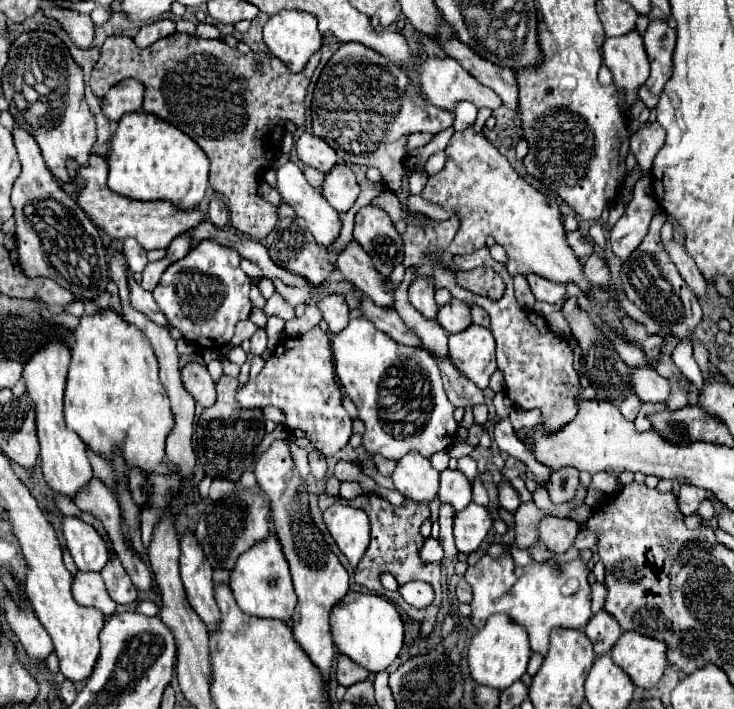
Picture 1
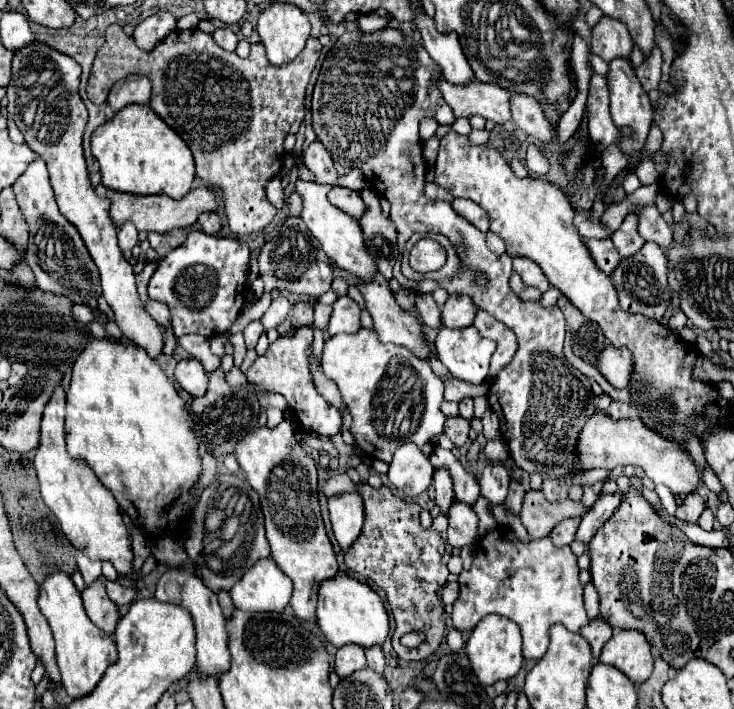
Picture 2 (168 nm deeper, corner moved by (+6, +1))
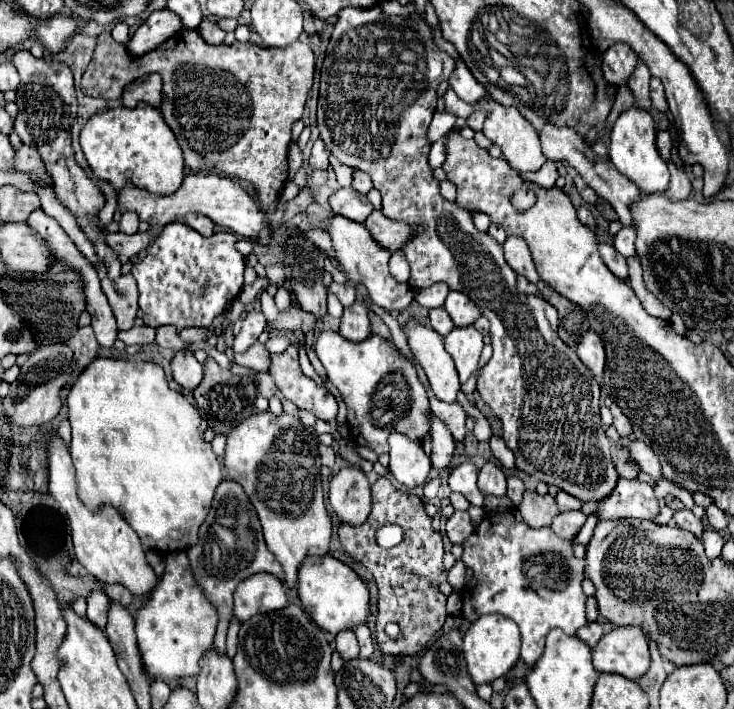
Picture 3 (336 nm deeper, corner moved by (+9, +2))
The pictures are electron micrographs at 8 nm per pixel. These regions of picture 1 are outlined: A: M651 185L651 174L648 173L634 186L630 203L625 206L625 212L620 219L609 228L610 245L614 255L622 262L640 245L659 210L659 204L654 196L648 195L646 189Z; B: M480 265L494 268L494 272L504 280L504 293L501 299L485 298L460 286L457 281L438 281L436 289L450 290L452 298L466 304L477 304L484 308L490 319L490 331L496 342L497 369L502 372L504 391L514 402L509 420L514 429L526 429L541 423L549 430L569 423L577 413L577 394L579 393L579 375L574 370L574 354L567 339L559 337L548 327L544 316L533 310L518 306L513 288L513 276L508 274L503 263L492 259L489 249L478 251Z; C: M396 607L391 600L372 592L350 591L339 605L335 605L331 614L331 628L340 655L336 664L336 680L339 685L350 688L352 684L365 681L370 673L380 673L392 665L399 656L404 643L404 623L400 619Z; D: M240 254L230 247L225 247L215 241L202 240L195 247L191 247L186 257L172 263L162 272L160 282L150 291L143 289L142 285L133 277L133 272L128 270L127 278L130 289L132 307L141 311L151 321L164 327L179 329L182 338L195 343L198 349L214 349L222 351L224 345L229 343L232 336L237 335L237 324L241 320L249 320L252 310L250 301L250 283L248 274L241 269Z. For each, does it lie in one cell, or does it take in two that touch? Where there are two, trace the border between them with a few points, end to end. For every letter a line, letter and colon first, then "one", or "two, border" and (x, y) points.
A: one
B: two, border (515, 406), (517, 405), (524, 409), (537, 409), (541, 413), (540, 422)
C: two, border (340, 654), (345, 654), (370, 672)
D: two, border (152, 292), (154, 301), (170, 325)

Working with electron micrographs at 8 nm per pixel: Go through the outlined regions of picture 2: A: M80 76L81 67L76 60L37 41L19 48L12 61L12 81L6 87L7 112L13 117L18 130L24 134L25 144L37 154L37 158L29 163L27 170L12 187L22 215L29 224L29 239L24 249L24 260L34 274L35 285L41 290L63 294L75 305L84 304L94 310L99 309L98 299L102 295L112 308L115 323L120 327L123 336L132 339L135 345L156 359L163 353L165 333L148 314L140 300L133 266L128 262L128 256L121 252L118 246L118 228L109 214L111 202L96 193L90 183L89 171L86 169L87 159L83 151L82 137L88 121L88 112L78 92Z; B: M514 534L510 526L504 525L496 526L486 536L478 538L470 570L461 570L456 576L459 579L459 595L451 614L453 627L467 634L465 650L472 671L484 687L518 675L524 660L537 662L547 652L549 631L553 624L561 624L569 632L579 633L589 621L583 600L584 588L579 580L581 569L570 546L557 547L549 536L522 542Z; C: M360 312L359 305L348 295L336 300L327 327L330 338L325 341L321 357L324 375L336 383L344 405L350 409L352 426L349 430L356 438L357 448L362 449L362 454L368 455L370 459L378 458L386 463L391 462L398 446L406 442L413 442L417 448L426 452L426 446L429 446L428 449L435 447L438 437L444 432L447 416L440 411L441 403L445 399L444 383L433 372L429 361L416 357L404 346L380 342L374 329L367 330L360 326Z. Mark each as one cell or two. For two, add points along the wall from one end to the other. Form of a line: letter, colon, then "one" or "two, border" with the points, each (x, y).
A: two, border (37, 157), (44, 162), (47, 169), (59, 212), (75, 228), (97, 269), (102, 294)
B: two, border (468, 634), (490, 613), (509, 617), (519, 628), (522, 641), (521, 652), (525, 659)
C: two, border (362, 328), (353, 333), (341, 332), (330, 335)

